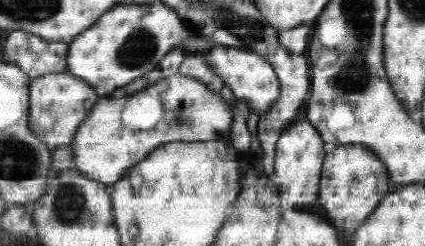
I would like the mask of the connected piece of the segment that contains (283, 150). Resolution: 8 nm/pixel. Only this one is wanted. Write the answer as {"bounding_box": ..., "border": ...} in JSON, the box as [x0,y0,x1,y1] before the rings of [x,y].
{"bounding_box":[273,121,326,205],"border":[[[301,121],[281,132],[277,143],[277,157],[274,157],[273,183],[279,185],[283,203],[291,205],[311,205],[317,201],[322,179],[323,162],[326,156],[321,134],[310,121]]]}

